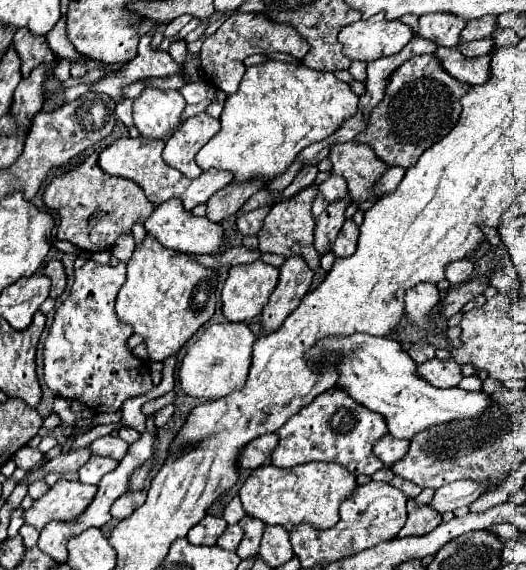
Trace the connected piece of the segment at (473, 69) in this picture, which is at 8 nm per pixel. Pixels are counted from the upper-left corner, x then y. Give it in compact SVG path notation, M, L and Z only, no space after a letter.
M437 47L433 55L441 61L441 67L447 69L449 75L461 83L483 85L489 79L489 61L491 61L489 55L479 59L467 59L457 49L449 47Z

